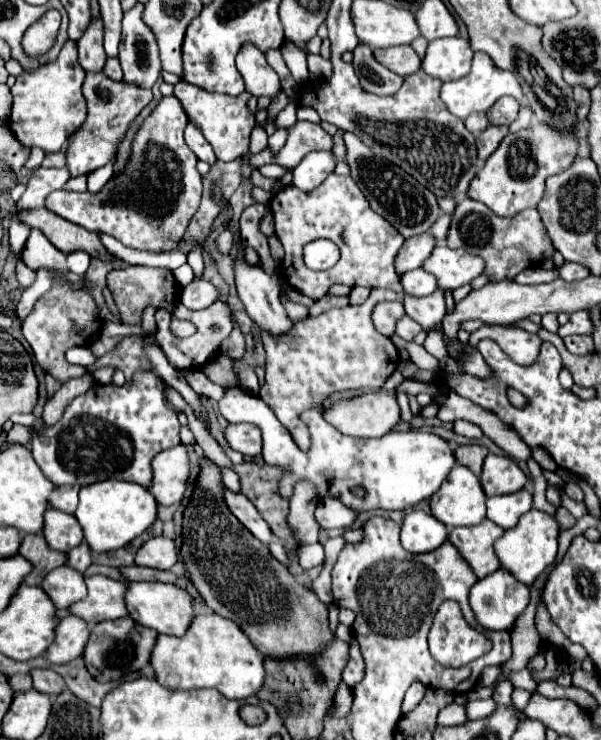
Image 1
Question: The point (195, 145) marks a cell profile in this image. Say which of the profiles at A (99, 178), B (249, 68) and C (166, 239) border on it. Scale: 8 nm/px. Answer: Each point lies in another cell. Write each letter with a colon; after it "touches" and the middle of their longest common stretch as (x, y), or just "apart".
A: apart
B: apart
C: touches (188, 145)

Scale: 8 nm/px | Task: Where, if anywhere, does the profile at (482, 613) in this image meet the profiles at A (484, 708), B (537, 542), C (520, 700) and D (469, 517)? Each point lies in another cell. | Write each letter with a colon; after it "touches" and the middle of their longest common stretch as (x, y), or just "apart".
A: apart
B: touches (515, 577)
C: apart
D: apart

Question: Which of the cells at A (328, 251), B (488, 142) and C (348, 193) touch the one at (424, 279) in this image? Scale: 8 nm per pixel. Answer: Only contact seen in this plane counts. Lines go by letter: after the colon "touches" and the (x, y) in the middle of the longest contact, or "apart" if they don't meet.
A: apart
B: apart
C: touches (400, 285)

